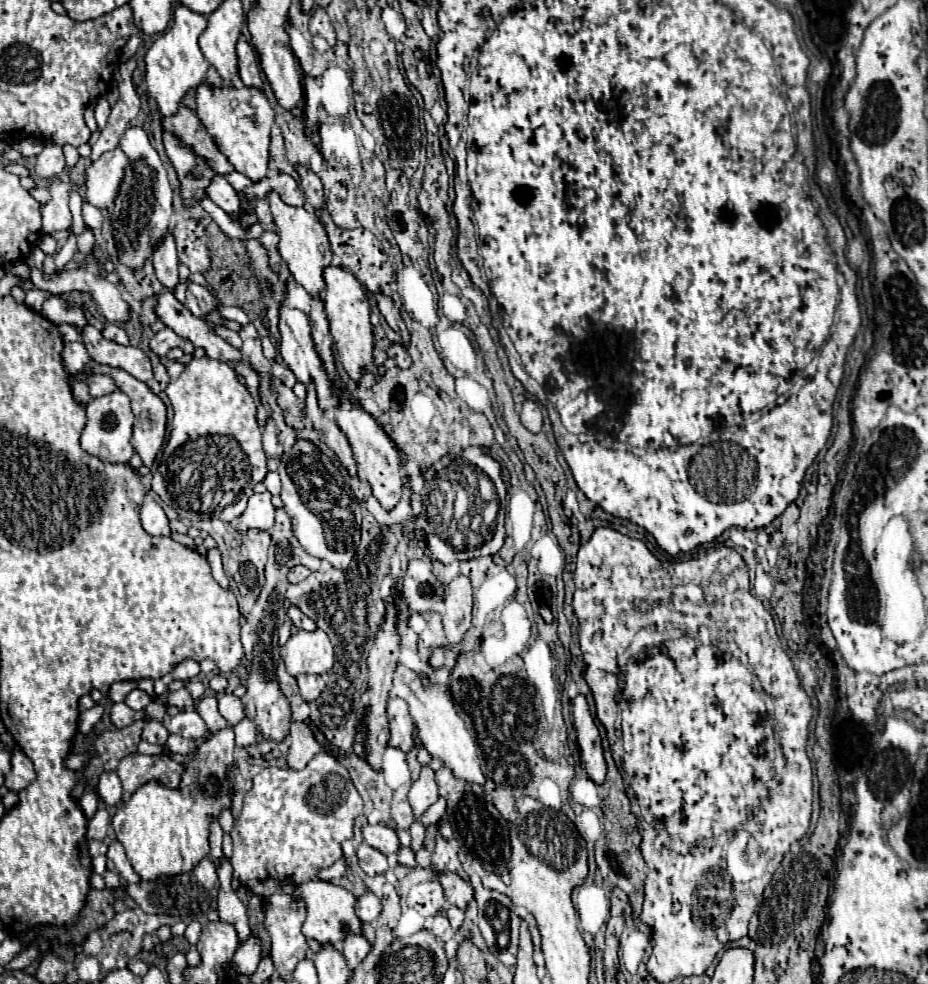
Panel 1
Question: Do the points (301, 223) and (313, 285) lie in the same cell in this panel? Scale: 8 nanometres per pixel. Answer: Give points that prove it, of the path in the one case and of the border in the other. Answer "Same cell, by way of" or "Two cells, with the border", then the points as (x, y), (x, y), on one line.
Same cell, by way of (313, 257)

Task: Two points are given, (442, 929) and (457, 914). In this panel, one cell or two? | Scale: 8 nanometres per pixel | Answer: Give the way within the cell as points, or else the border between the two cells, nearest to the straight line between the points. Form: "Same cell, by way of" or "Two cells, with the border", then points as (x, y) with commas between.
Two cells, with the border (444, 910), (447, 914), (448, 920), (453, 930), (455, 930), (455, 933)

